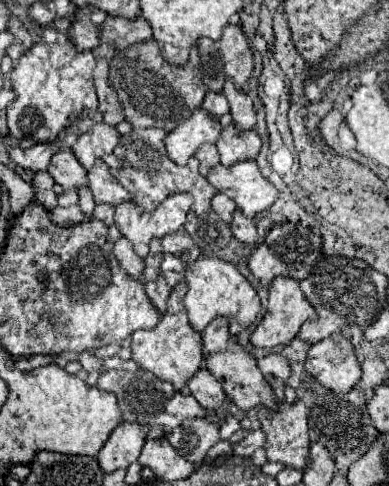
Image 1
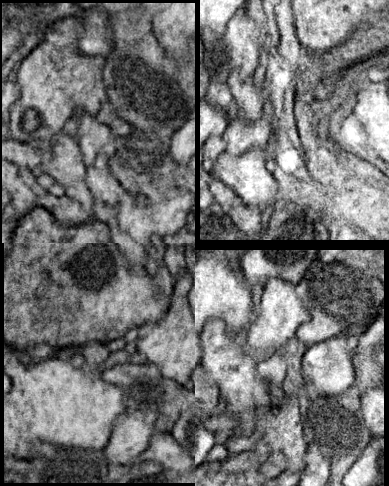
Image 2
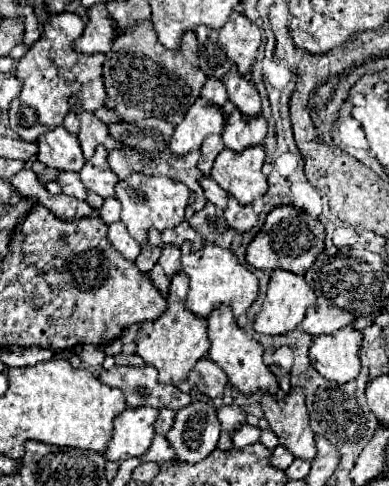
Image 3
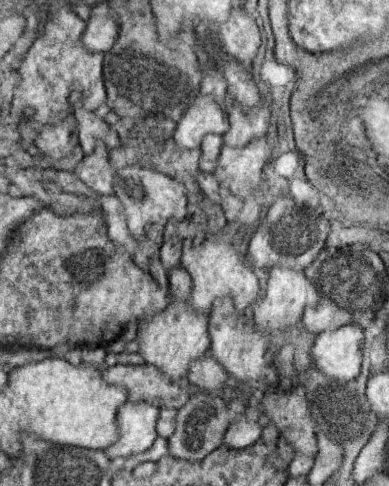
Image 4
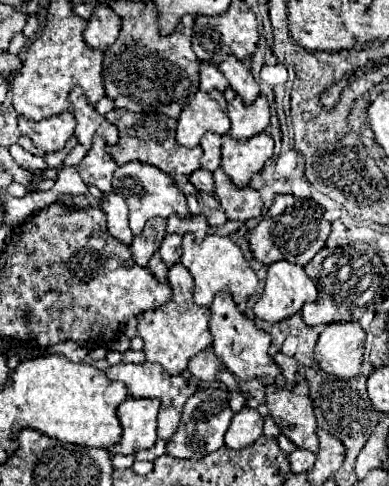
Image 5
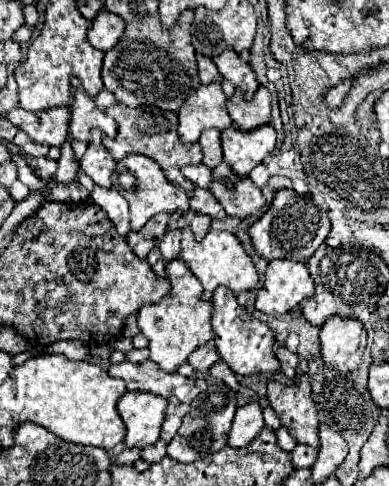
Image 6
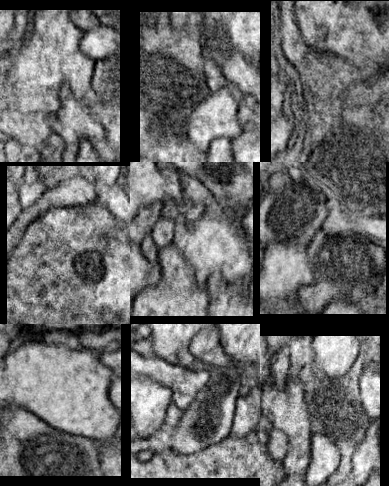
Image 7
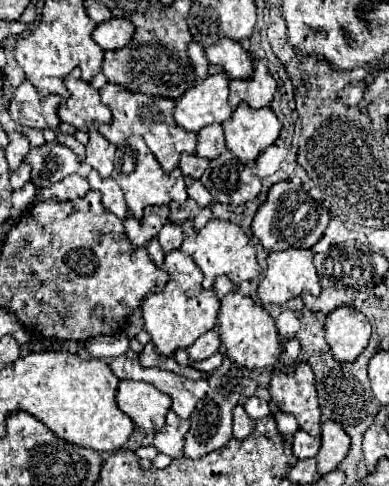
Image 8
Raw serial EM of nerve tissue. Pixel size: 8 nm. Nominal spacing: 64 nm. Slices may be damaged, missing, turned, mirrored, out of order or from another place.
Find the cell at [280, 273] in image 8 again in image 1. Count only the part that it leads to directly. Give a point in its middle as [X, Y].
[288, 309]

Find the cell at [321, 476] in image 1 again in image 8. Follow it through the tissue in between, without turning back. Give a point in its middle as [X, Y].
[336, 443]

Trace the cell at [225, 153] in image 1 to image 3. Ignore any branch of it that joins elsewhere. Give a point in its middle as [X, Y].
[241, 133]

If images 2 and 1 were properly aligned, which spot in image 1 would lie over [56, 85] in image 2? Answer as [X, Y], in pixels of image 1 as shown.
[54, 83]

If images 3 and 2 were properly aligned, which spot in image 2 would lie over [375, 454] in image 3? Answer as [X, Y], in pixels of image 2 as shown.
[369, 460]

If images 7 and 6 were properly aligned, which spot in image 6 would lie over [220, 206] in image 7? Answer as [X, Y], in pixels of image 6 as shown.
[227, 214]

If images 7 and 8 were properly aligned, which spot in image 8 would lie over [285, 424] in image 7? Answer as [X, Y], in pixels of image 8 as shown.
[294, 413]

